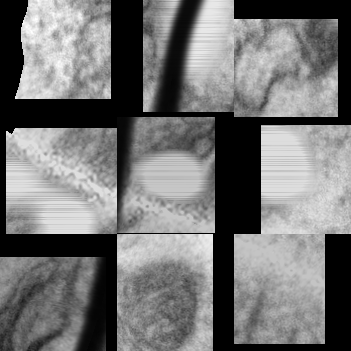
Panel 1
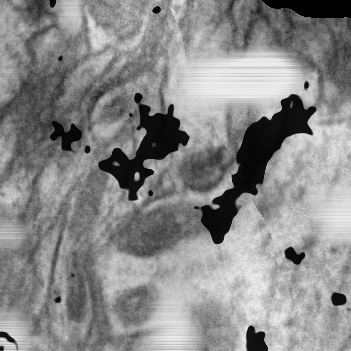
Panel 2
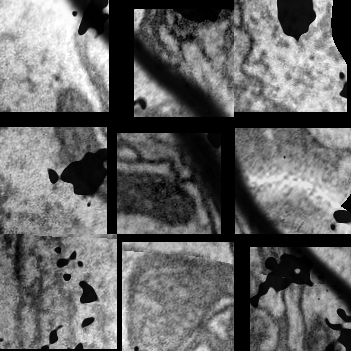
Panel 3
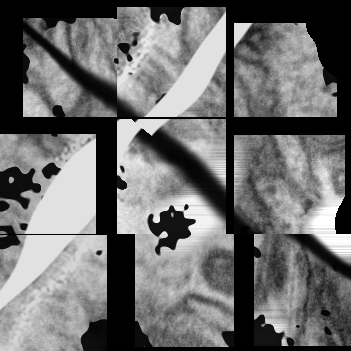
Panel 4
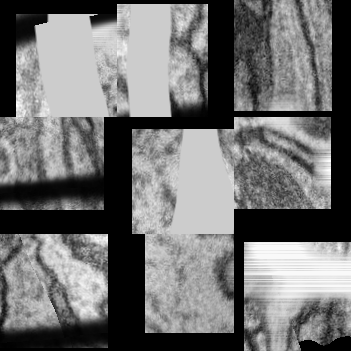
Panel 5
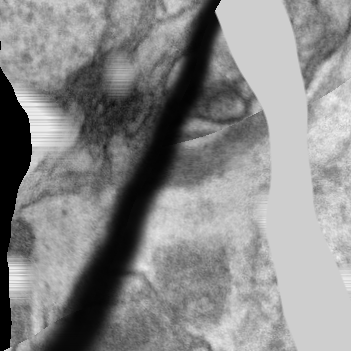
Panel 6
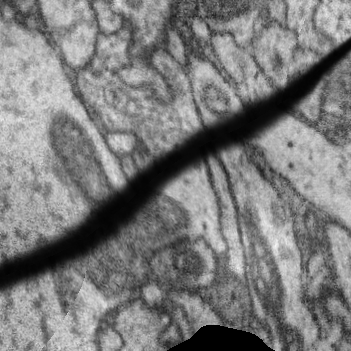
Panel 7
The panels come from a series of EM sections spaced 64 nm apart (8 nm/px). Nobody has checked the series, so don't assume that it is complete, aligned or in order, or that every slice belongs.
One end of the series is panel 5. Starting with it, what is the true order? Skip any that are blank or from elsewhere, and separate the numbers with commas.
5, 4, 2, 6, 1, 3, 7

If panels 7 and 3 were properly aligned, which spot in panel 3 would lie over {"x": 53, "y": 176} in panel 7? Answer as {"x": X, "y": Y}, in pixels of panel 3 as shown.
{"x": 45, "y": 150}

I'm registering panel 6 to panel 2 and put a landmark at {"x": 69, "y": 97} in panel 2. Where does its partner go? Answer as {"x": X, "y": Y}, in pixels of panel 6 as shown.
{"x": 143, "y": 61}

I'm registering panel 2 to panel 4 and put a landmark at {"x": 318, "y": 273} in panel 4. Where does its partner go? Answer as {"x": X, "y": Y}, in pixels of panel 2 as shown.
{"x": 36, "y": 303}

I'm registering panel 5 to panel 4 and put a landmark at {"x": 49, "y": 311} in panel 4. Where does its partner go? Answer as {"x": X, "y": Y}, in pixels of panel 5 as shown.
{"x": 158, "y": 172}

